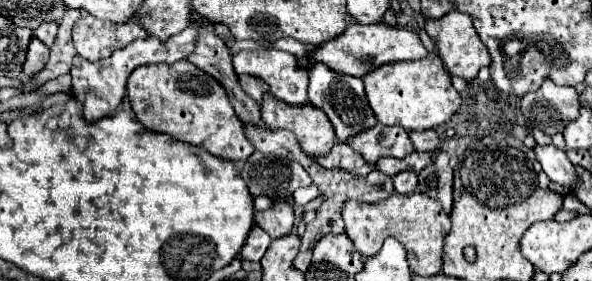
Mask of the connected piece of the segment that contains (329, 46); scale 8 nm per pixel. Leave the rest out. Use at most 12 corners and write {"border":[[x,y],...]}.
{"border":[[355,24],[311,54],[363,76],[385,62],[427,56],[405,28]]}

